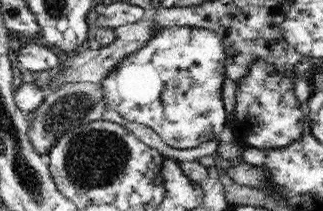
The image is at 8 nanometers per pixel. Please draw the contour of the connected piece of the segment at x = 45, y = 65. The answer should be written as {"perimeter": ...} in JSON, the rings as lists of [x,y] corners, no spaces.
{"perimeter":[[[27,42],[16,55],[20,62],[19,66],[27,75],[49,70],[49,68],[56,71],[61,66],[61,61],[59,61],[55,50],[39,43]]]}

